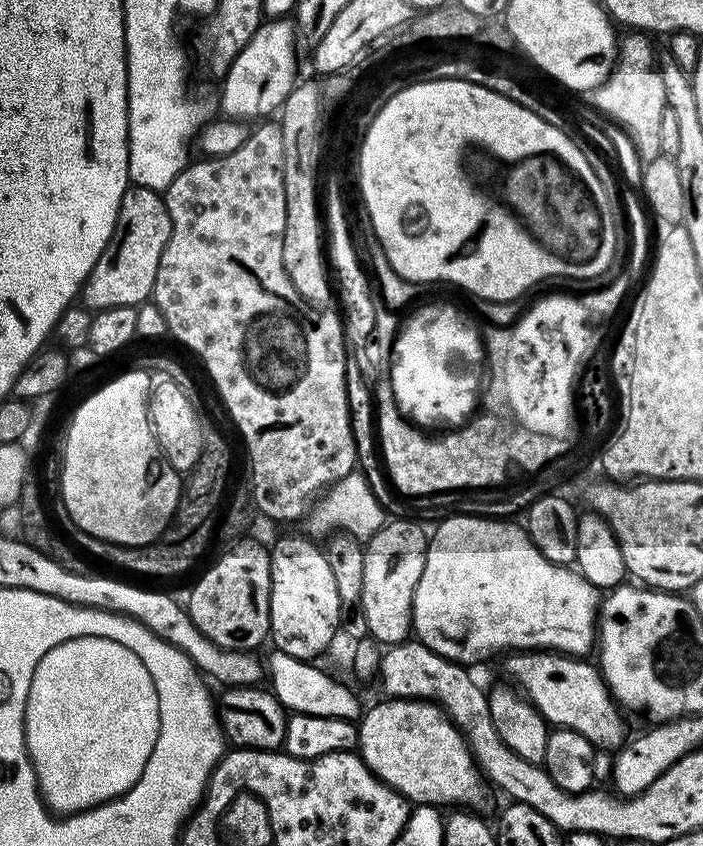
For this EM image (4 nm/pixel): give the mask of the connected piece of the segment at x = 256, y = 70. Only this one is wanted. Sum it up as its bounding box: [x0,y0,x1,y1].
[220,18,298,122]

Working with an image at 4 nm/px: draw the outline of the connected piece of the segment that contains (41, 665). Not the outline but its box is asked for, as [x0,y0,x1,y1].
[24,634,160,814]

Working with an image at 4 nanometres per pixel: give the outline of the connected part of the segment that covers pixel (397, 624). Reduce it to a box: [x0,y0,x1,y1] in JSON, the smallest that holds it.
[362,519,429,646]

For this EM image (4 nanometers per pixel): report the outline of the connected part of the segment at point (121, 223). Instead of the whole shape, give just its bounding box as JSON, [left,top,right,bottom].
[82,187,171,312]

